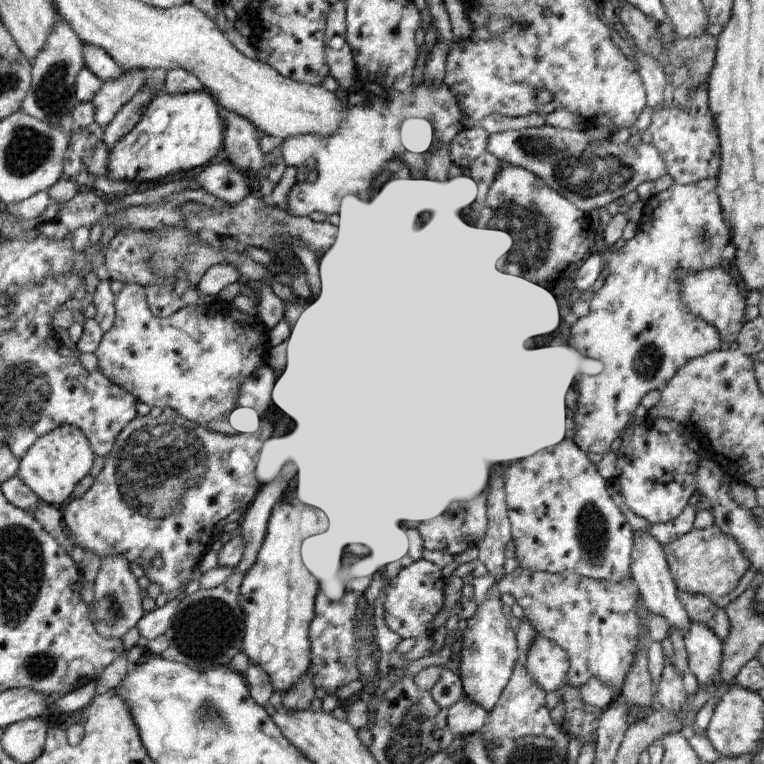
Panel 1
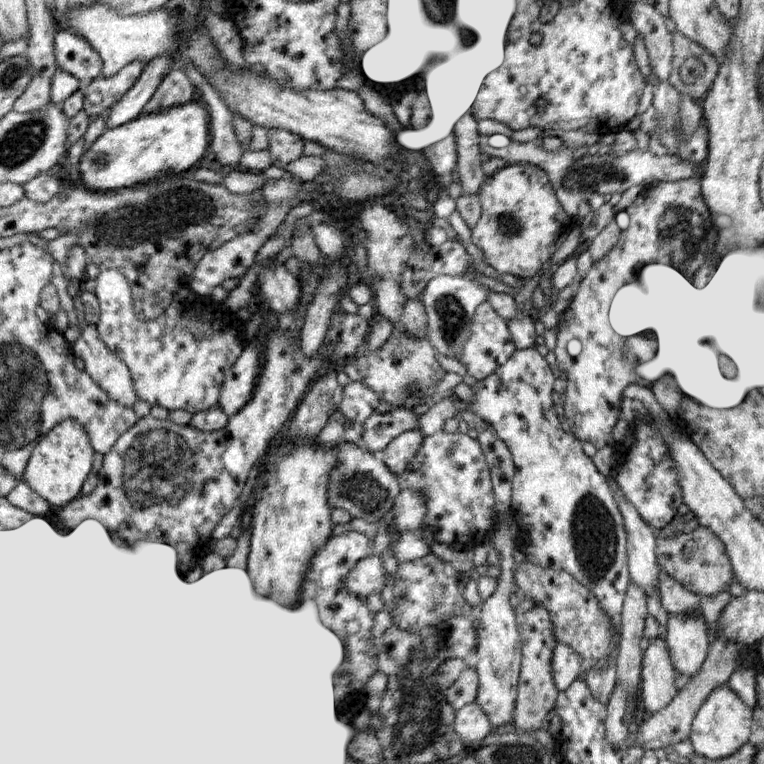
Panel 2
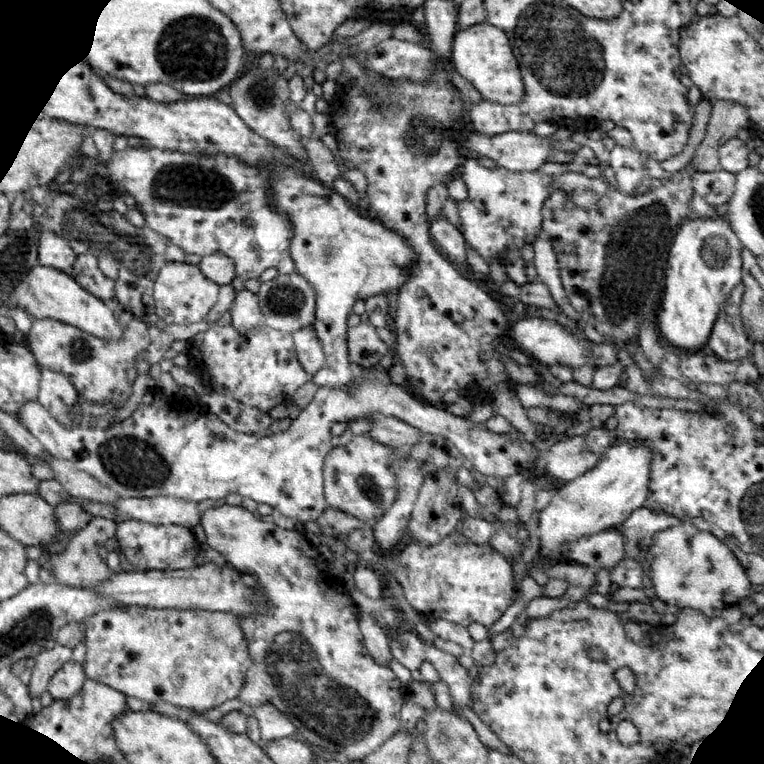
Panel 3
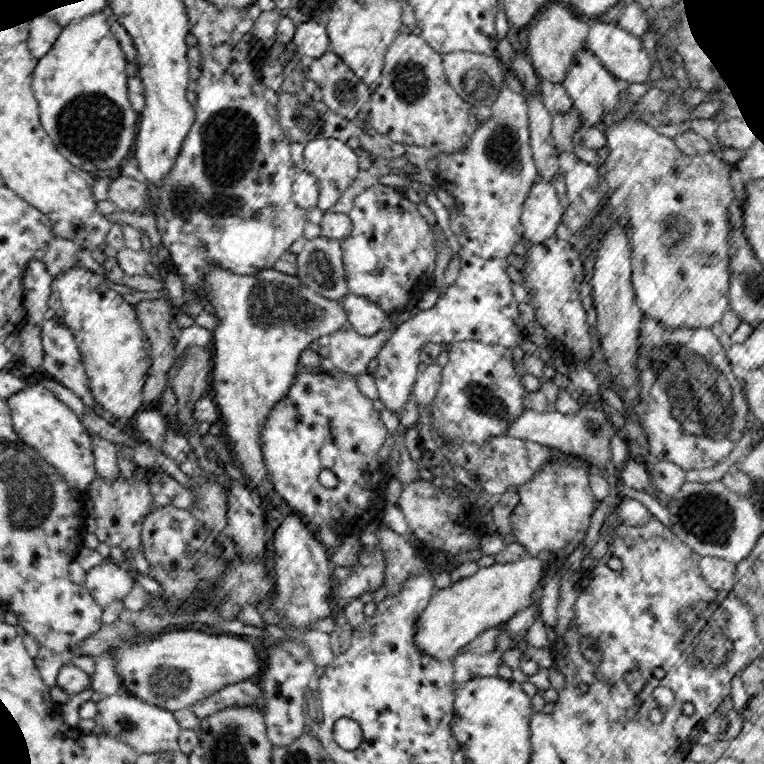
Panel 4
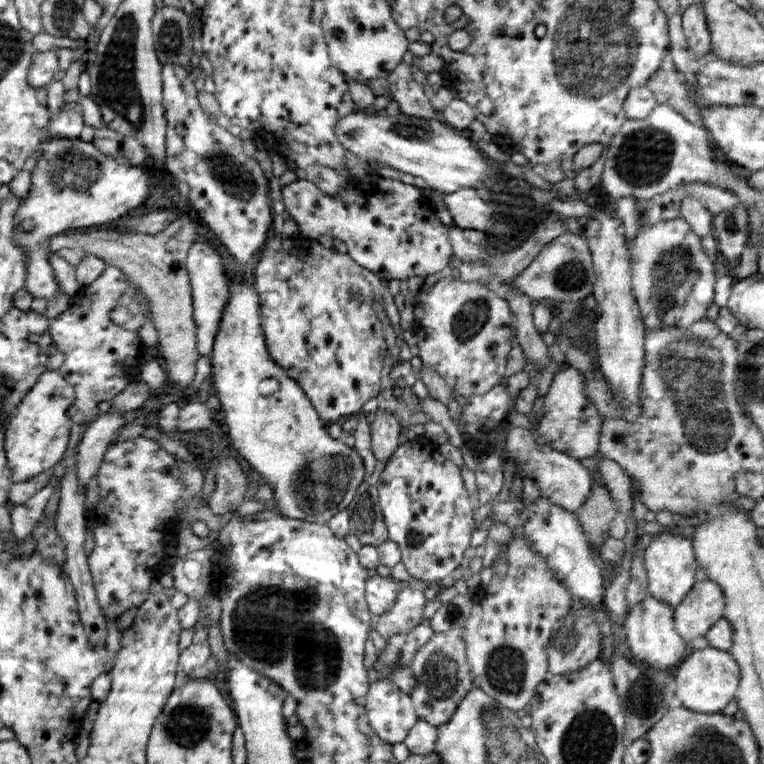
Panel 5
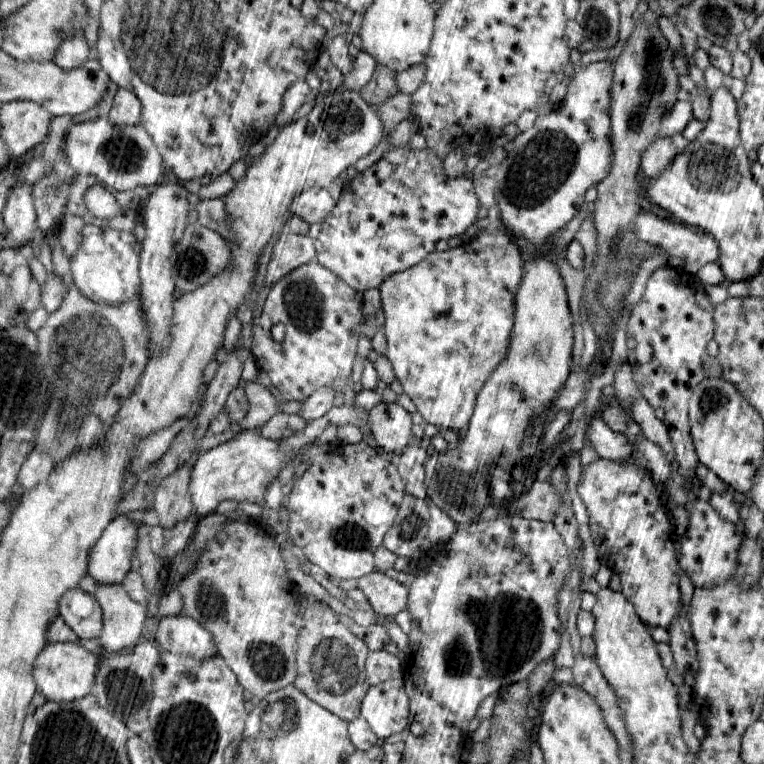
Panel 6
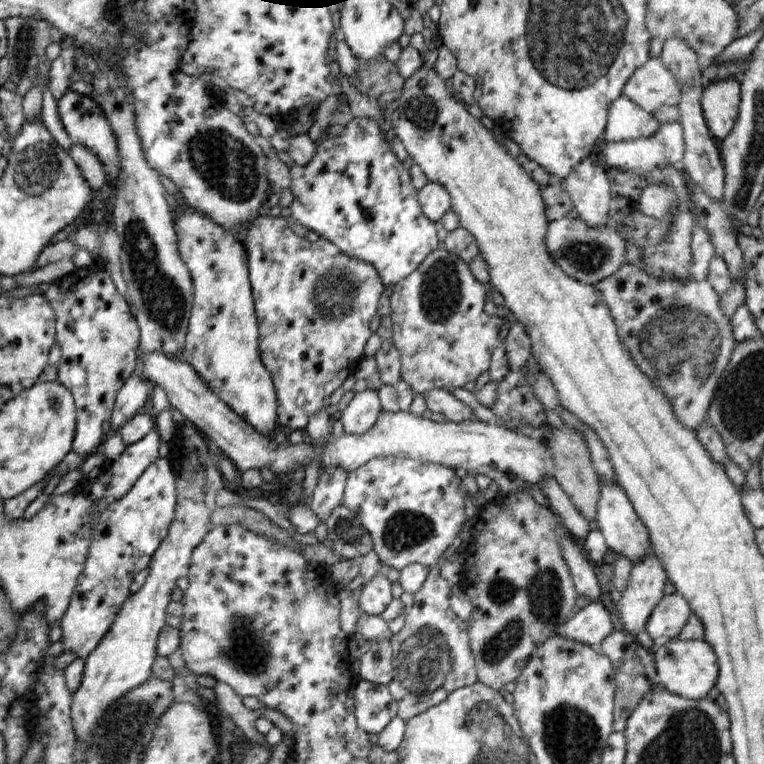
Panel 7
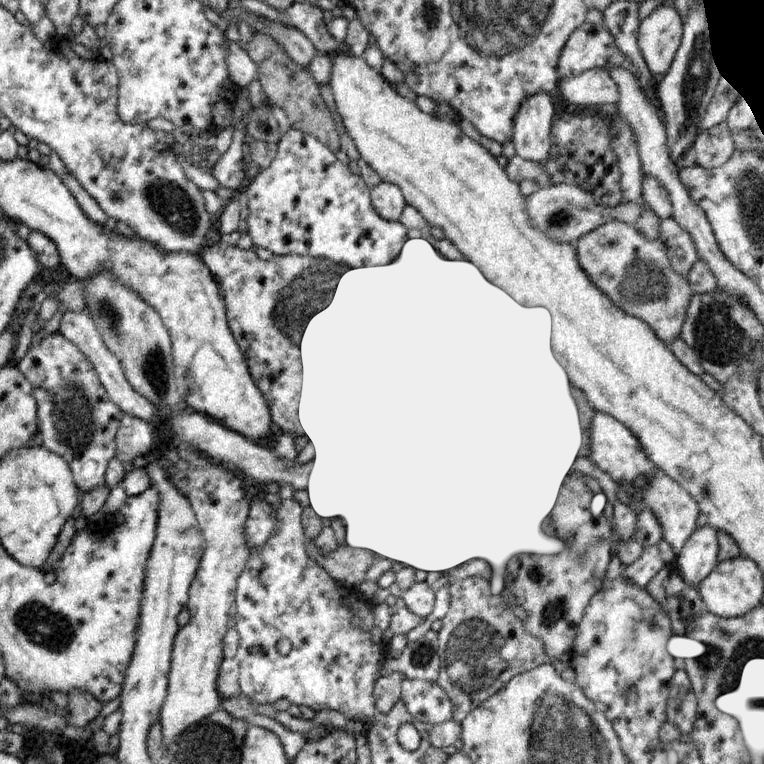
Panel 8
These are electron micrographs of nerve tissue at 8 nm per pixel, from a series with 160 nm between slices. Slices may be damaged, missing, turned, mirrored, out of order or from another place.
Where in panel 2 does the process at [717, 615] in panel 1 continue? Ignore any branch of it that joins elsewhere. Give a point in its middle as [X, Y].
[675, 600]

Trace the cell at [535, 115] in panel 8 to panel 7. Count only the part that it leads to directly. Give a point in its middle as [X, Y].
[588, 188]

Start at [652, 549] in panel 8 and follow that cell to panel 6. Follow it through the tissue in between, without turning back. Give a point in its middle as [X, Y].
[184, 636]

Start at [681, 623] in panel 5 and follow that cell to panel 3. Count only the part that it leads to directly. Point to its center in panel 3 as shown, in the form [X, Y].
[0, 559]

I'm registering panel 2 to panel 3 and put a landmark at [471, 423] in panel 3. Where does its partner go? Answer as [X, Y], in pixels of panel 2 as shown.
[371, 279]

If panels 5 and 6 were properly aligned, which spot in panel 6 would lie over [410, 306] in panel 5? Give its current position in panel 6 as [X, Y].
[358, 307]

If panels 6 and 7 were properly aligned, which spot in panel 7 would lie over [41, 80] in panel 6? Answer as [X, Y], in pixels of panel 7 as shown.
[709, 74]

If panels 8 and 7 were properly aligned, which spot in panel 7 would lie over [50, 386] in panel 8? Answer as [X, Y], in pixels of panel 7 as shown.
[65, 321]

